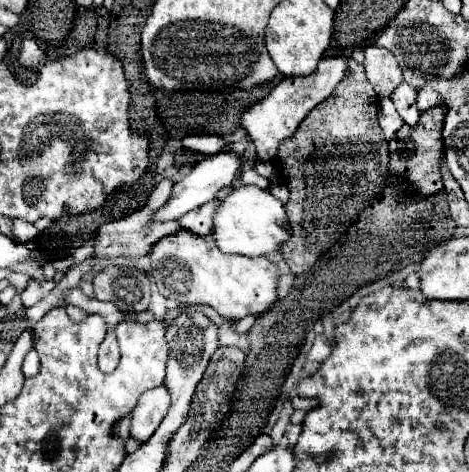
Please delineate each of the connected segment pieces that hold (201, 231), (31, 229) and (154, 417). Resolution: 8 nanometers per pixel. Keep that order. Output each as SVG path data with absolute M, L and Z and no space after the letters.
M213 200L213 202L207 202L205 206L199 206L197 210L191 210L189 214L181 216L179 228L189 230L197 236L207 236L211 230L211 224L213 224L213 214L215 214L219 204L221 204L219 200Z
M13 220L13 232L19 240L36 239L40 231L29 222L21 222L21 220Z
M165 386L147 390L139 398L135 410L131 412L131 438L147 442L161 424L161 418L167 410L169 410L169 392L165 390Z

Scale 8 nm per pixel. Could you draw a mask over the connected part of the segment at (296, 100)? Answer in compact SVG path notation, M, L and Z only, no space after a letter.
M323 58L313 74L307 76L287 76L283 78L271 94L267 94L263 100L255 102L247 110L243 110L239 124L241 128L251 136L251 140L257 146L257 154L263 162L273 162L277 156L277 146L281 140L289 138L295 134L303 118L329 94L335 90L337 82L345 76L347 70L347 60L345 58Z

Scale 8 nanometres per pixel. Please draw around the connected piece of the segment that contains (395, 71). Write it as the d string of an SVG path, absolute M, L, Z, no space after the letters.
M379 46L365 48L365 74L379 98L389 94L403 82L403 72L389 50Z

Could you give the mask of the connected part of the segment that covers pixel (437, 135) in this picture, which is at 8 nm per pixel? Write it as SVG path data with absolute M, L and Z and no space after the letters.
M437 104L427 112L421 112L417 126L403 126L395 138L389 142L389 168L393 176L401 176L413 186L417 186L417 196L425 198L437 194L443 188L441 180L441 160L443 160L443 120L447 108Z

